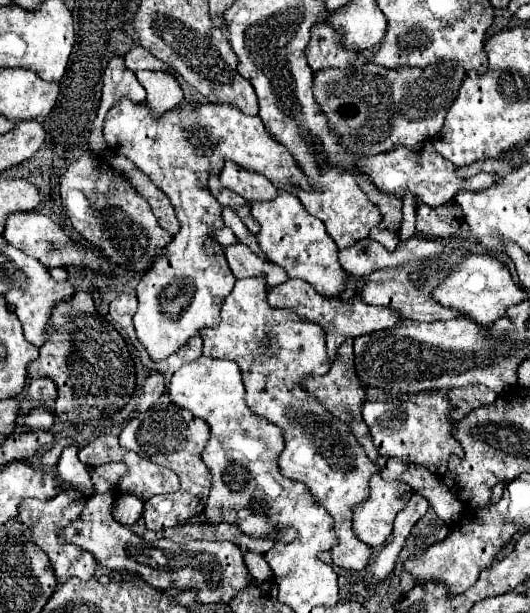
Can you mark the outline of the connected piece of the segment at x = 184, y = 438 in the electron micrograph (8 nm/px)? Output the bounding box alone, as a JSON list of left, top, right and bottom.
[119,407,211,531]

